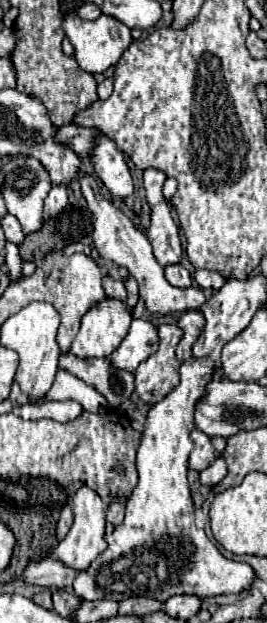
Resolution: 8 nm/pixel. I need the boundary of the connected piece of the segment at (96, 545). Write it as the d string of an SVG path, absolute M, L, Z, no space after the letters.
M83 486L77 490L75 498L73 498L73 506L79 506L79 512L75 512L75 520L73 526L69 530L69 534L51 550L51 558L59 560L63 566L73 568L73 570L83 570L87 568L97 556L101 556L107 548L107 544L103 542L105 536L105 512L103 512L103 502L97 496L95 490Z

